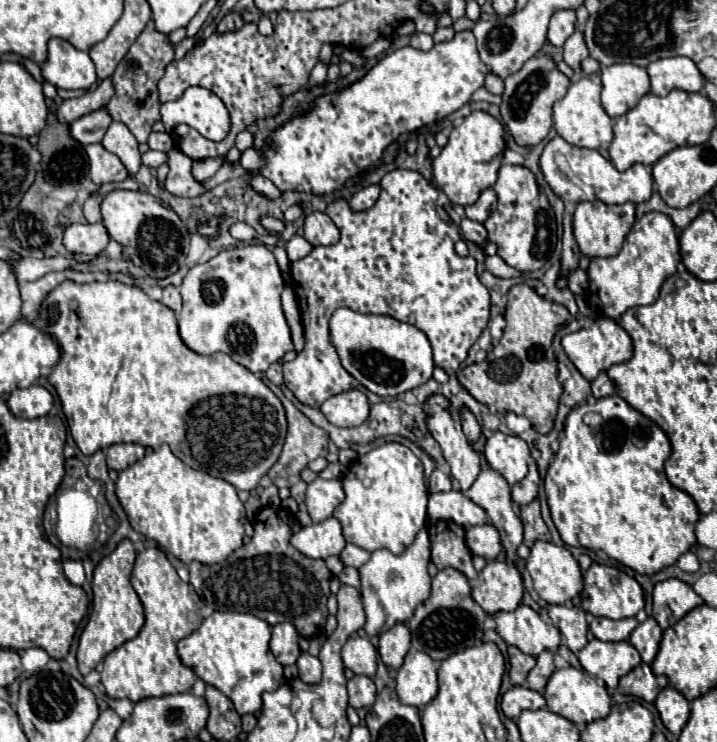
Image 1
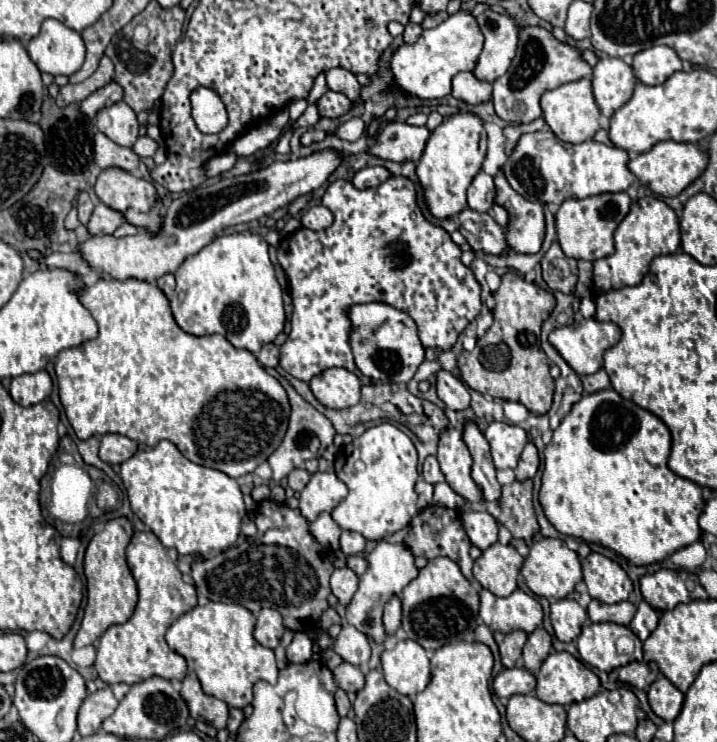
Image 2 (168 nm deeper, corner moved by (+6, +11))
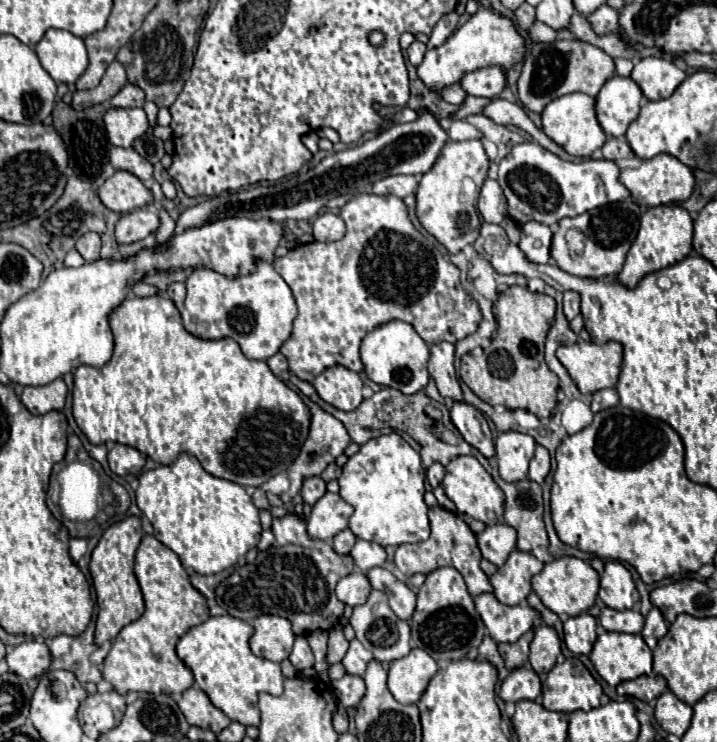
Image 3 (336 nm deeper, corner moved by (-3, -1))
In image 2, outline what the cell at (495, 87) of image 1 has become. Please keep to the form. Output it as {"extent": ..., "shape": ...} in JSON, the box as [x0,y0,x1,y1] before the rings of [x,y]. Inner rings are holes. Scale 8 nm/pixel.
{"extent":[451,72,491,104],"shape":[[[459,72],[451,82],[451,96],[467,104],[483,104],[491,100],[491,84],[477,80],[471,72]]]}

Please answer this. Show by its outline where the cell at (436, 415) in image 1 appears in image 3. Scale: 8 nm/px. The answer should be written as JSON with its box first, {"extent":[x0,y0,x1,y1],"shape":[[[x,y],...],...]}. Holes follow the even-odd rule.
{"extent":[444,456,504,524],"shape":[[[456,456],[448,466],[446,466],[446,476],[444,476],[444,492],[446,496],[456,504],[458,512],[480,520],[484,524],[498,524],[502,522],[502,512],[504,512],[504,494],[502,490],[494,484],[492,476],[484,470],[484,466],[474,458],[474,456]]]}

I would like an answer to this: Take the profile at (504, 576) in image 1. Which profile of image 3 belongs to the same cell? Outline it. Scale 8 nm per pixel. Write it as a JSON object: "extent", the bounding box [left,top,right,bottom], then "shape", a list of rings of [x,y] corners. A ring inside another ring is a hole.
{"extent":[490,550,542,606],"shape":[[[514,550],[506,564],[496,570],[496,574],[490,576],[490,584],[494,588],[494,596],[498,602],[506,606],[516,606],[526,600],[526,596],[532,592],[530,578],[542,570],[542,562],[536,560],[528,552]]]}

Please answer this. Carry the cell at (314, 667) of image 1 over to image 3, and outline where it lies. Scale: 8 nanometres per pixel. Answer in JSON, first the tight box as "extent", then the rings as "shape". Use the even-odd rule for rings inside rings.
{"extent":[290,636,314,672],"shape":[[[304,636],[296,638],[292,654],[290,654],[290,662],[298,672],[314,666],[314,654],[312,654],[312,648],[310,648],[310,644],[308,644],[308,640]]]}

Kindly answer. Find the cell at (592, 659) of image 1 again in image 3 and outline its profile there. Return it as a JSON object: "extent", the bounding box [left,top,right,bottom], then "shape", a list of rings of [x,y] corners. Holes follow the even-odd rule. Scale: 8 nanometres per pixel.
{"extent":[590,632,653,686],"shape":[[[624,632],[600,634],[590,652],[590,660],[600,678],[610,686],[650,674],[653,667],[652,650],[644,644],[644,638]]]}

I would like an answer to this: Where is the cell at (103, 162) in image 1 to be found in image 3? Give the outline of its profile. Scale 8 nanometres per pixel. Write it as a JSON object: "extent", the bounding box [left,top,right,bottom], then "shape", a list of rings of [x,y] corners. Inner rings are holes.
{"extent":[110,148,152,180],"shape":[[[112,148],[110,150],[110,162],[114,170],[126,170],[140,180],[152,178],[152,164],[144,160],[134,148]]]}

